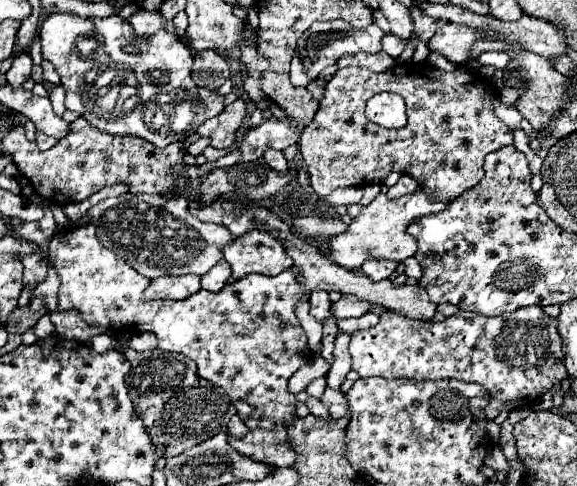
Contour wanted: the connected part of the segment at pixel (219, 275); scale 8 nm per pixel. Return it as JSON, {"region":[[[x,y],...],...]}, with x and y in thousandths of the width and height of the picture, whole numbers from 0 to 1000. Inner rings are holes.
{"region":[[[381,535],[357,568],[350,568],[350,593],[360,601],[381,601],[381,593],[388,593],[388,584],[399,576],[399,543],[392,535]]]}

